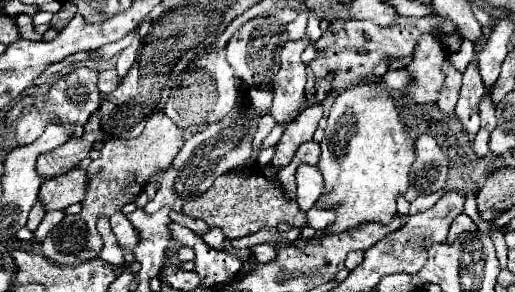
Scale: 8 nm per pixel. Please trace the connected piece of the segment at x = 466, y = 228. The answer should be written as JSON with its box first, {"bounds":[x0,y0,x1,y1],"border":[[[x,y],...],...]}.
{"bounds":[446,213,476,245],"border":[[[460,213],[460,215],[452,221],[452,225],[450,225],[450,233],[448,233],[446,243],[448,243],[448,245],[452,245],[452,241],[454,241],[456,237],[460,237],[462,233],[474,233],[474,231],[476,231],[474,221],[472,221],[468,215]]]}

